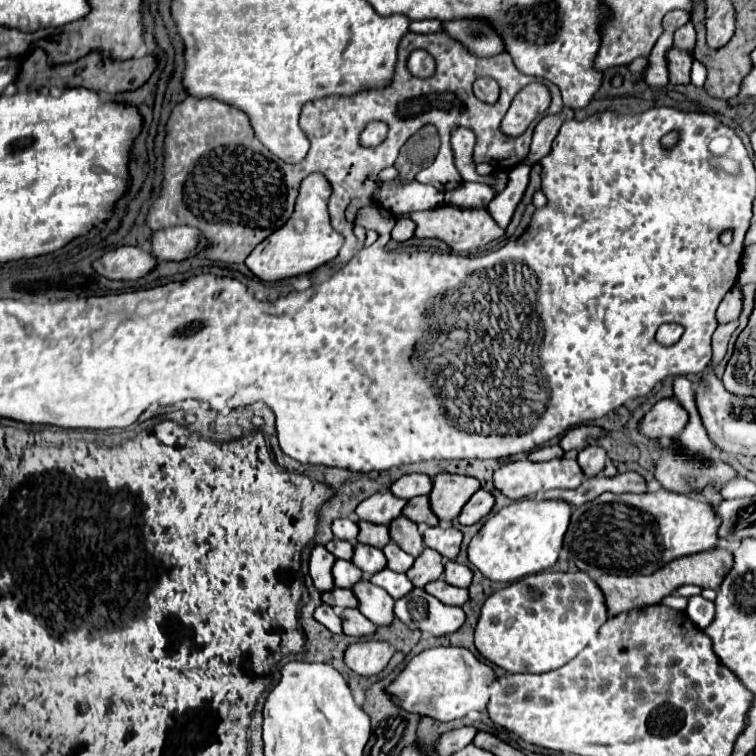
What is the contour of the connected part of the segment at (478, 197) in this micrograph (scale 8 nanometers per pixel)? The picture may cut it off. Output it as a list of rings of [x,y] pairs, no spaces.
[[[463,183],[453,191],[445,193],[445,203],[459,205],[463,209],[485,208],[495,195],[483,183]]]

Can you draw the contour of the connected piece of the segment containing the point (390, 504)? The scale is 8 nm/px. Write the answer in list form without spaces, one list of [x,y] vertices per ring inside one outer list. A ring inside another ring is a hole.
[[[385,491],[385,493],[375,493],[365,501],[361,501],[357,507],[357,515],[361,521],[389,525],[395,517],[401,515],[403,507],[405,507],[403,499],[397,499],[389,491]]]

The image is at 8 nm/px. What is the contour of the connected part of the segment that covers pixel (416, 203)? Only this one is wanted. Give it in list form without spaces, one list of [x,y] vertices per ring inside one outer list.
[[[384,181],[383,187],[374,193],[382,207],[391,213],[407,213],[407,211],[423,211],[441,205],[441,191],[433,185],[421,185],[417,181],[409,181],[405,185],[397,185],[395,181]]]

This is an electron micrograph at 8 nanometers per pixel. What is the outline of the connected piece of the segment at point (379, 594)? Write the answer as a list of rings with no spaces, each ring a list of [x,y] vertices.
[[[363,579],[359,581],[359,585],[355,585],[353,589],[355,597],[359,599],[359,607],[367,617],[369,621],[373,621],[375,625],[379,627],[387,627],[393,623],[395,619],[395,613],[393,613],[393,599],[387,595],[387,591],[379,589],[377,585],[371,585],[371,581]]]

